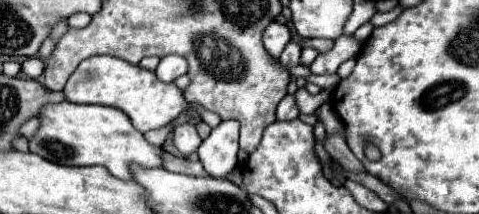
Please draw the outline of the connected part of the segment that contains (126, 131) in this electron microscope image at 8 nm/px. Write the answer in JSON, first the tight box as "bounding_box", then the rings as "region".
{"bounding_box":[29,100,163,180],"region":[[[63,100],[59,104],[47,104],[37,118],[39,130],[29,138],[29,152],[47,158],[49,162],[69,166],[105,166],[119,180],[131,180],[129,164],[133,162],[143,168],[157,168],[163,164],[163,148],[151,146],[145,136],[133,128],[127,114],[115,108],[71,104]]]}

